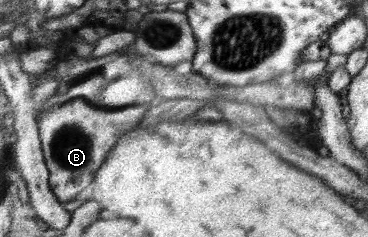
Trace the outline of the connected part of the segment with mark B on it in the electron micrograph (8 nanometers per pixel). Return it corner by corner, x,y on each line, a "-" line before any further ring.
84,99
68,101
57,109
39,108
39,139
44,162
49,170
49,187
60,203
74,199
93,180
96,171
104,164
108,153
120,137
140,124
148,107
126,107
116,110
96,108

